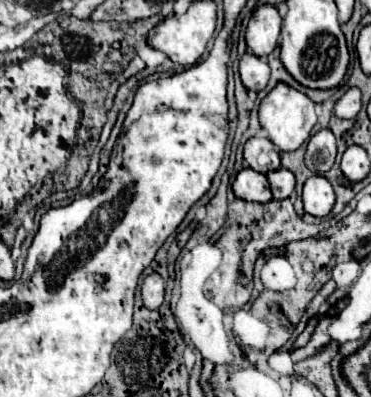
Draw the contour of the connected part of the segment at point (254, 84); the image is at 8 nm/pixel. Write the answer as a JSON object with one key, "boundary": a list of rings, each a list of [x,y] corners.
{"boundary":[[[245,54],[239,60],[239,76],[247,90],[261,92],[269,82],[269,66],[263,58],[257,58],[253,54]]]}

